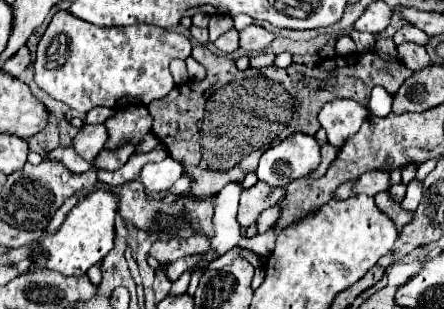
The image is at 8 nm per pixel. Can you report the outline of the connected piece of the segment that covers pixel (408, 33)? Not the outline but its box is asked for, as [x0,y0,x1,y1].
[394,23,428,45]

